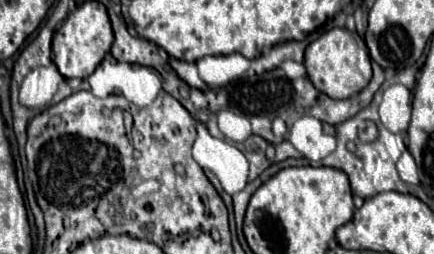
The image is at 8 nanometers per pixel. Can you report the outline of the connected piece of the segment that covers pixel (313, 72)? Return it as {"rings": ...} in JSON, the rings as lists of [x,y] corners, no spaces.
{"rings":[[[334,27],[322,33],[316,41],[306,47],[304,65],[310,81],[322,93],[332,99],[348,99],[354,93],[360,93],[372,77],[372,60],[365,41],[357,33],[348,29]]]}

